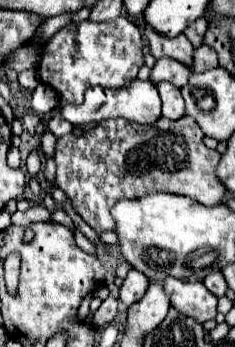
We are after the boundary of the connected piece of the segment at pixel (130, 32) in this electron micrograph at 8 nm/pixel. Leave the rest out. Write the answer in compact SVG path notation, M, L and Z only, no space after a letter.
M118 16L110 22L80 22L68 24L52 36L42 50L38 64L40 82L60 94L60 104L80 104L90 86L122 88L136 78L142 68L142 36L134 22Z

